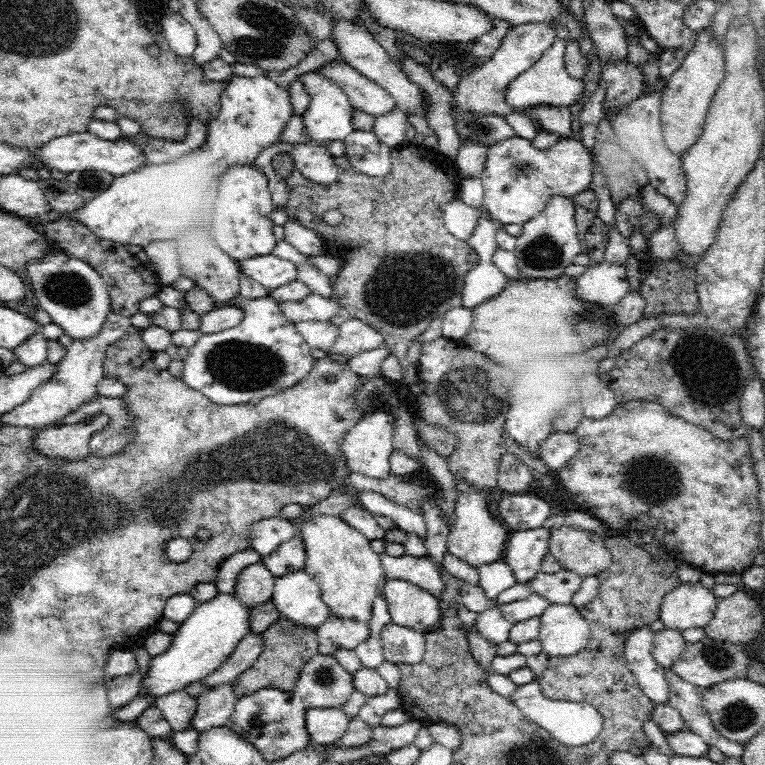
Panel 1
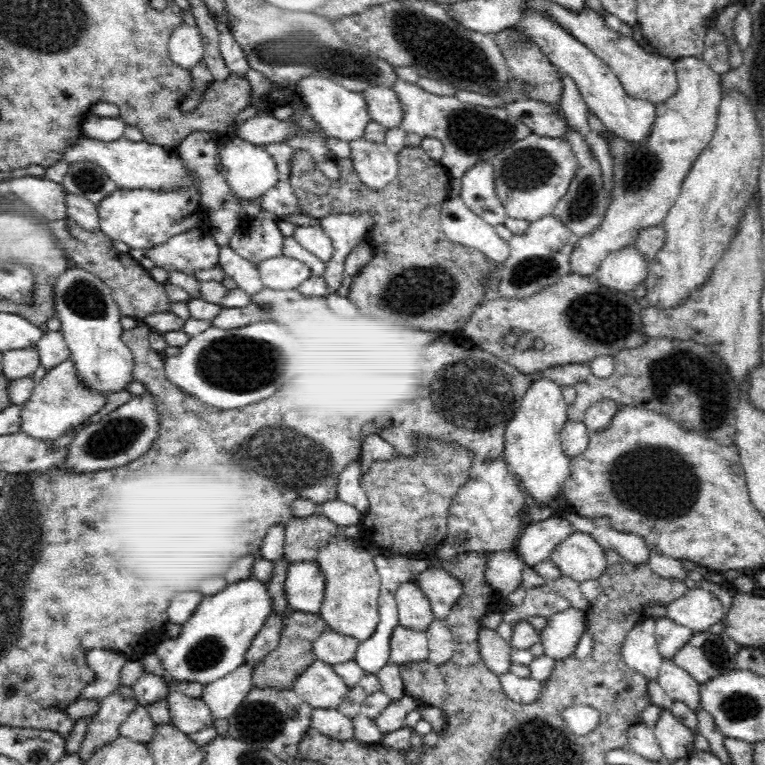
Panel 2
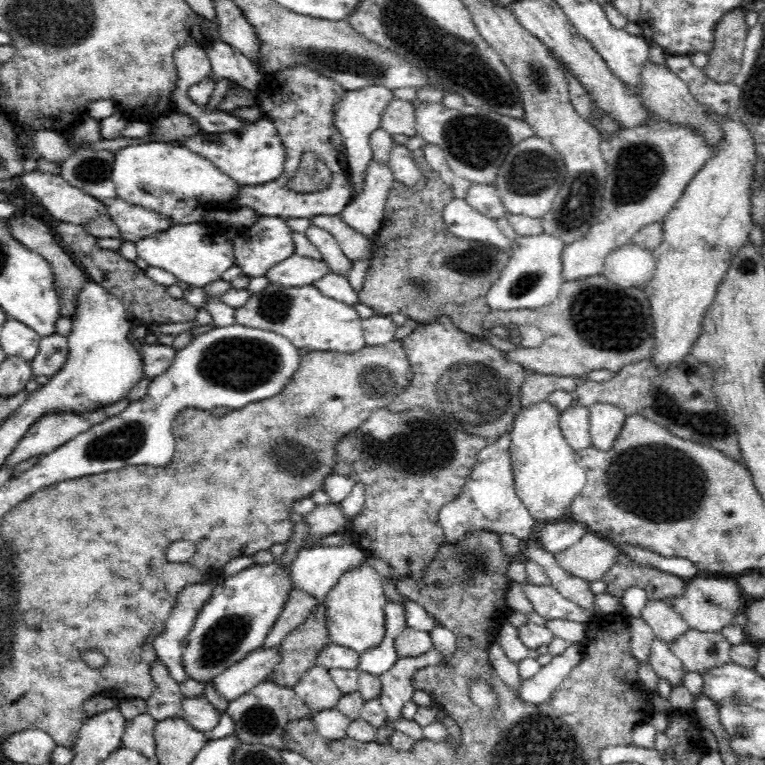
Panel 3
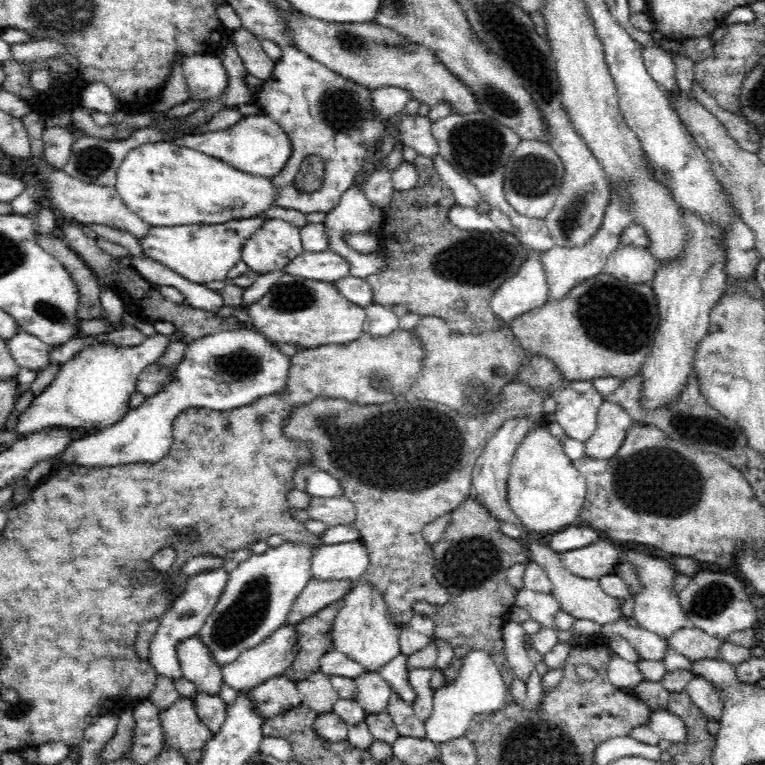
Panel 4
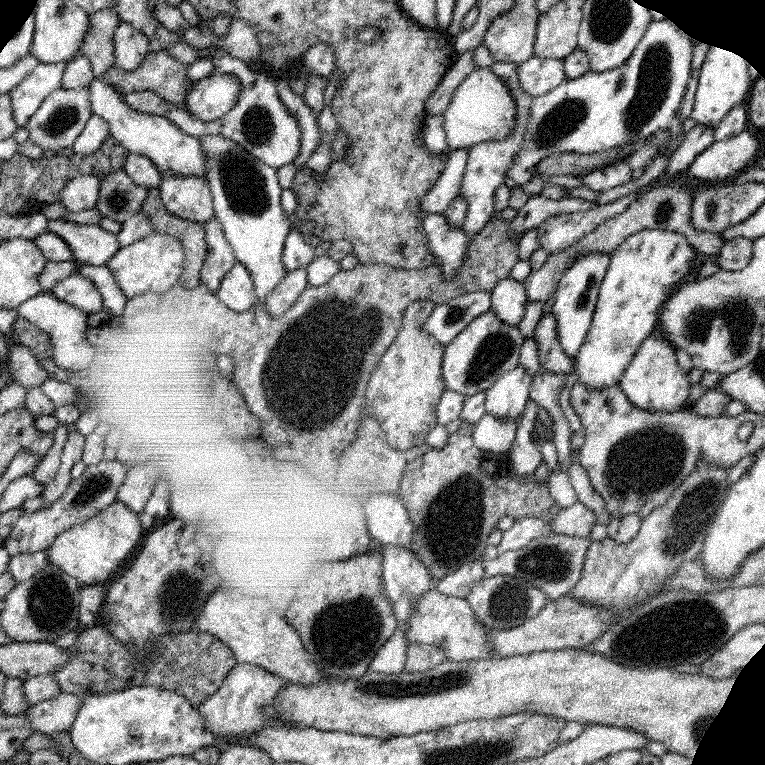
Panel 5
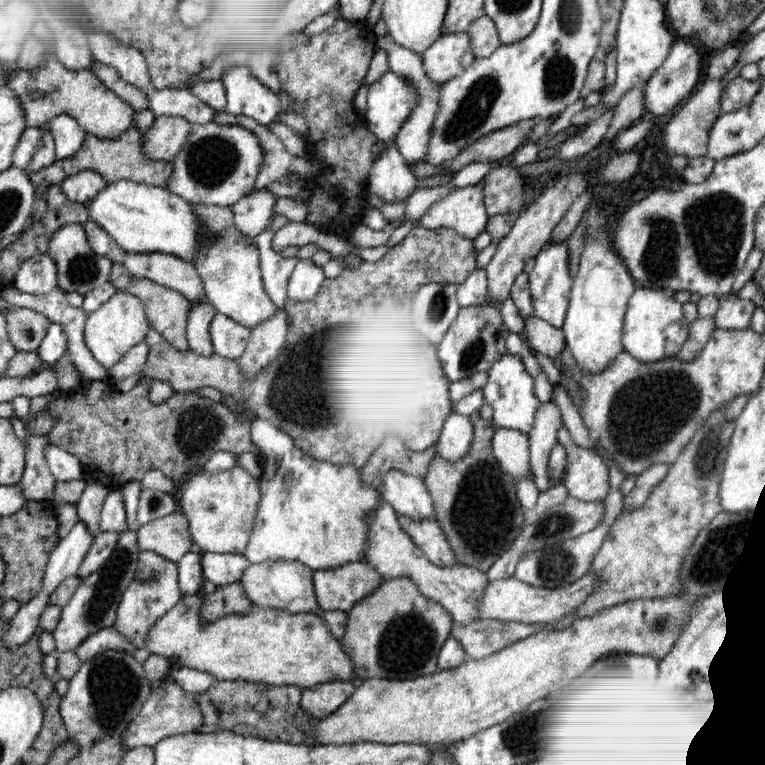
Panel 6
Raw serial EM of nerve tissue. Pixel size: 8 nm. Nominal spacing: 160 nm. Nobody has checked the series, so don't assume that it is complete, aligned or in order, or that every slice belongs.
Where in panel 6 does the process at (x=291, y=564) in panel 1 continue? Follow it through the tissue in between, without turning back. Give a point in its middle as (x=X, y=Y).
(x=264, y=341)

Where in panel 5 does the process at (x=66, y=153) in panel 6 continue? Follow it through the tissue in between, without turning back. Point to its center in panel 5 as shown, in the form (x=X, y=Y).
(x=131, y=48)

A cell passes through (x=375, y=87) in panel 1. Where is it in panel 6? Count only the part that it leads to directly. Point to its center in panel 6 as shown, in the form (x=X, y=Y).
(x=585, y=476)

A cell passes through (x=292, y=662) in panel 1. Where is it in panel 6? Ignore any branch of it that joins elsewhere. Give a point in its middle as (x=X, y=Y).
(x=167, y=311)

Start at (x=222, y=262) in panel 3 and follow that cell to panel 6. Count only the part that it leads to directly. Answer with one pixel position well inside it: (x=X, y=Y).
(x=549, y=283)

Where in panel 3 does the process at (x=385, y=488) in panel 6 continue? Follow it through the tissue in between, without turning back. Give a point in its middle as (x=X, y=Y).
(x=532, y=278)

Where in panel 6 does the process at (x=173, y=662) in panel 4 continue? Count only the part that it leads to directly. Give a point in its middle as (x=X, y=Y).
(x=218, y=165)

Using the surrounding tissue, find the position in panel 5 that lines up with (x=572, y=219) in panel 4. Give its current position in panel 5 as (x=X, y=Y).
(x=456, y=622)

